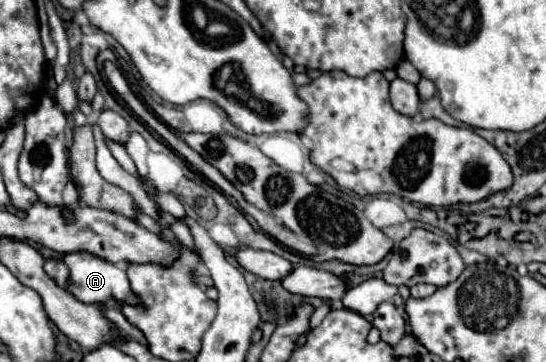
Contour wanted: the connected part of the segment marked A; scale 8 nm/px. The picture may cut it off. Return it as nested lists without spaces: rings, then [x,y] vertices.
[[[74,251],[74,253],[66,253],[64,255],[64,263],[70,269],[70,283],[68,283],[68,291],[78,297],[82,303],[88,305],[108,305],[112,301],[112,305],[142,305],[142,301],[138,299],[136,293],[132,293],[130,283],[128,283],[128,275],[122,267],[92,255],[88,251]]]

